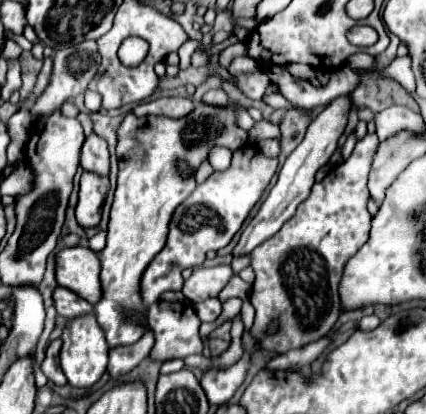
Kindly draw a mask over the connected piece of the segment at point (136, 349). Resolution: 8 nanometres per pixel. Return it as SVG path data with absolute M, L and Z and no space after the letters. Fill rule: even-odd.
M146 329L146 333L140 337L138 343L130 345L130 347L114 347L110 349L110 363L108 363L108 371L110 375L118 377L122 373L132 371L154 347L154 333L150 329Z

